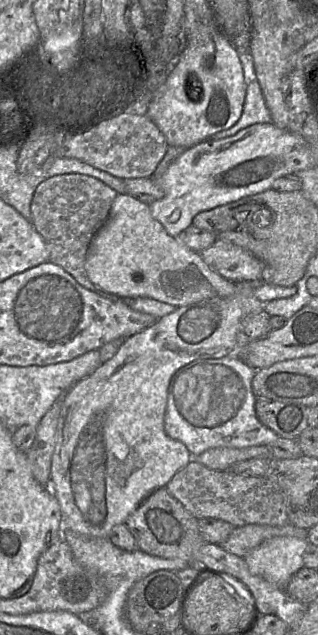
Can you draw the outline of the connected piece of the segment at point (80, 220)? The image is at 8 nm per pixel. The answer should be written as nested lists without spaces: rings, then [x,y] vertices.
[[[78,173],[49,177],[37,185],[31,201],[31,222],[45,241],[49,262],[61,266],[83,287],[110,299],[120,299],[95,286],[85,269],[90,243],[108,218],[117,192],[100,180]]]

